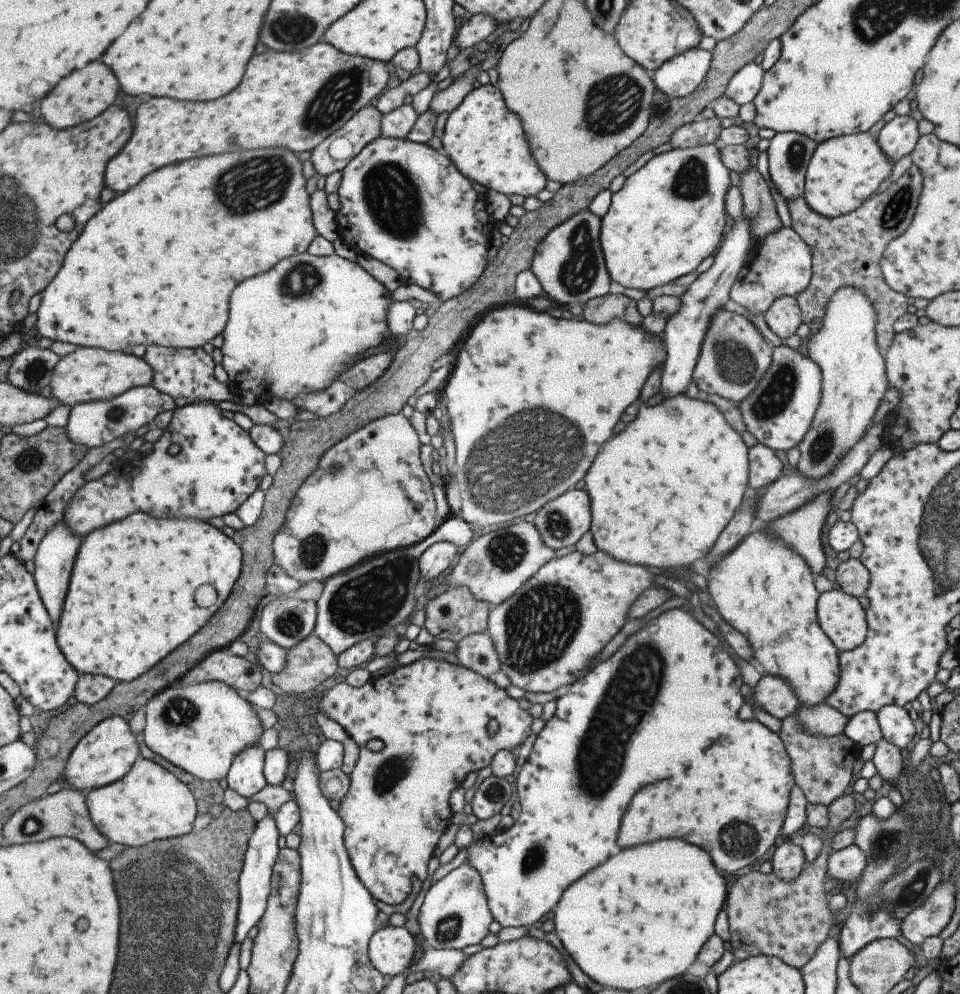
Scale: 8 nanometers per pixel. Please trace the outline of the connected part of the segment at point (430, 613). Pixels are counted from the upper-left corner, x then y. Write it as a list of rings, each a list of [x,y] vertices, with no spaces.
[[[449,587],[433,600],[429,600],[426,609],[424,609],[426,622],[424,622],[423,627],[436,640],[451,640],[451,642],[459,643],[471,634],[486,631],[486,621],[490,610],[489,604],[475,599],[467,588]]]

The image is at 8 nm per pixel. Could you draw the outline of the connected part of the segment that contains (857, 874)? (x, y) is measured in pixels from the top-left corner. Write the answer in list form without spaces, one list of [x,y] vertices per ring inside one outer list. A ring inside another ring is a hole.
[[[852,843],[843,849],[831,852],[827,860],[826,872],[829,878],[842,880],[845,884],[854,884],[861,877],[865,866],[865,856]]]

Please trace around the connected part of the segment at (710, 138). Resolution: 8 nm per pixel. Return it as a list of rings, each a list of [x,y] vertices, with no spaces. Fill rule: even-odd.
[[[715,116],[701,122],[691,122],[676,129],[669,142],[674,149],[687,149],[695,146],[718,144],[719,134],[722,128],[720,120]]]

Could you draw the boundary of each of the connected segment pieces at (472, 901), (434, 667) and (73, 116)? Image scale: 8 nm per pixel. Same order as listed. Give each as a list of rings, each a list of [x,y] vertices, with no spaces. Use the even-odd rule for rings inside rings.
[[[468,862],[451,870],[430,886],[417,914],[424,944],[433,949],[460,951],[464,946],[478,944],[488,934],[492,921],[482,881],[476,869]]]
[[[427,656],[415,660],[415,662],[407,666],[397,667],[386,675],[371,679],[371,682],[367,682],[361,687],[351,687],[345,682],[335,684],[333,688],[327,690],[322,695],[318,703],[318,710],[328,720],[333,720],[333,722],[339,724],[346,735],[357,744],[358,760],[353,771],[348,775],[350,779],[349,789],[340,801],[337,814],[345,826],[344,846],[355,875],[373,899],[375,898],[387,905],[400,904],[409,896],[411,892],[411,878],[413,876],[421,882],[426,878],[428,861],[433,856],[438,838],[450,824],[452,811],[449,807],[448,798],[451,792],[463,782],[469,772],[479,771],[487,767],[499,750],[513,750],[520,746],[530,734],[530,725],[532,722],[532,717],[526,711],[521,710],[517,702],[507,696],[505,690],[497,688],[491,679],[482,678],[479,674],[463,666],[449,664],[445,660],[436,660]],[[491,719],[497,721],[497,732],[495,734],[489,734],[487,732],[487,723]],[[373,739],[380,740],[383,743],[383,748],[379,752],[371,752],[371,750],[367,750],[366,748],[367,742]]]
[[[91,62],[81,70],[71,72],[67,78],[59,80],[59,84],[41,100],[41,116],[52,128],[65,129],[85,123],[96,118],[117,96],[117,80],[101,62]]]

